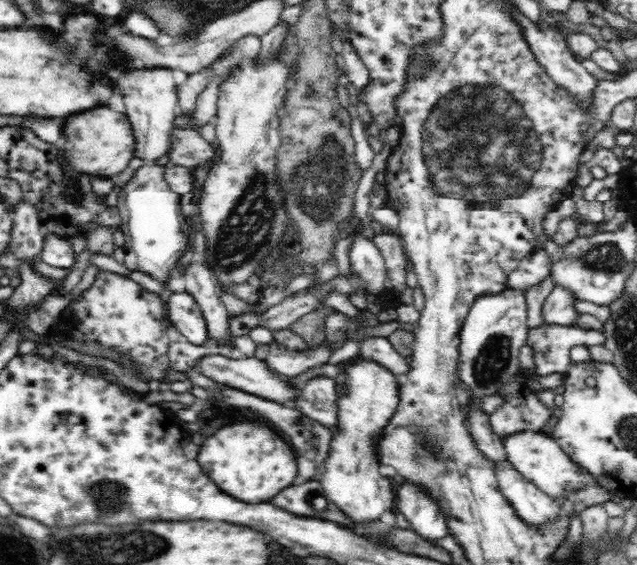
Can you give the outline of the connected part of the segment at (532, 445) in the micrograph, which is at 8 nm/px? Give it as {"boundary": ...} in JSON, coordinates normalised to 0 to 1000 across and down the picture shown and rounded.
{"boundary":[[[813,763],[807,770],[797,770],[790,784],[796,798],[796,814],[804,818],[807,828],[848,869],[867,878],[870,885],[898,885],[936,853],[934,844],[923,832],[898,816],[898,811],[882,796],[879,786],[863,768]]]}

